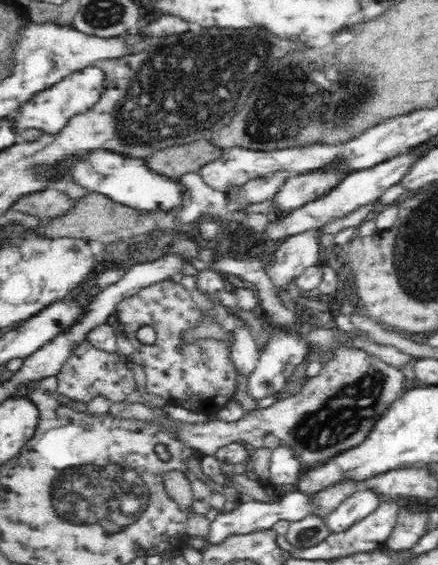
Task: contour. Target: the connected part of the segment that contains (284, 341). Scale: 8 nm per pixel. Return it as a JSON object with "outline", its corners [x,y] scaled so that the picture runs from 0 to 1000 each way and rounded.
{"outline":[[[619,577],[619,598],[591,623],[587,646],[566,665],[568,697],[589,708],[639,692],[674,650],[705,625],[703,609],[685,589],[658,589]]]}

